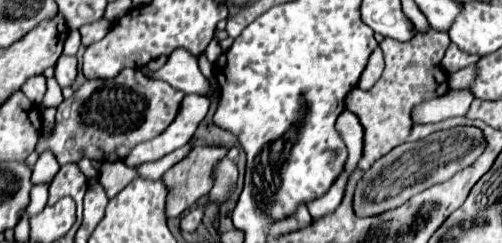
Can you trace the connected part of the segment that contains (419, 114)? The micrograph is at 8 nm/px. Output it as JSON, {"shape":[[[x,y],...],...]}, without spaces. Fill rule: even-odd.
{"shape":[[[450,89],[442,97],[434,97],[432,101],[426,101],[414,109],[414,121],[416,123],[430,123],[430,121],[442,121],[455,116],[464,116],[466,109],[474,101],[474,95],[466,89]]]}

